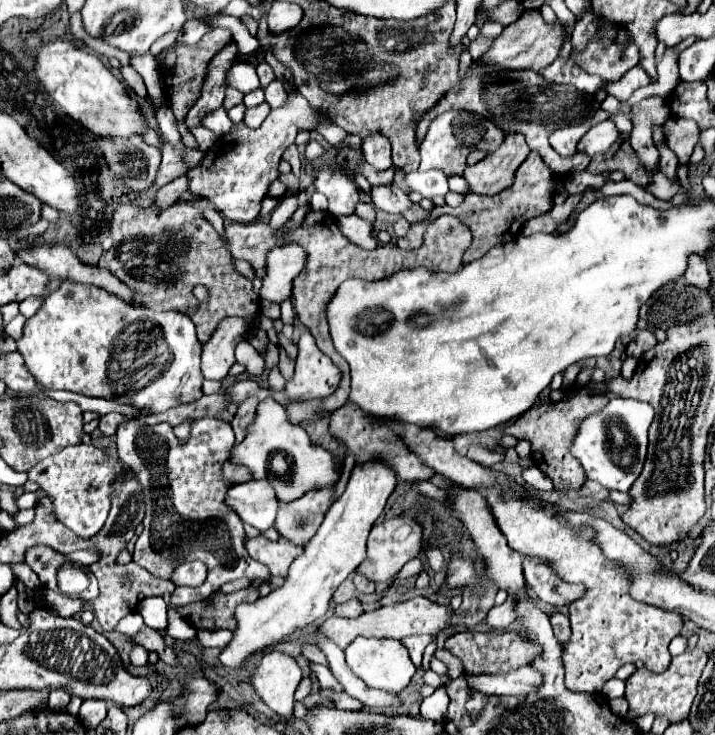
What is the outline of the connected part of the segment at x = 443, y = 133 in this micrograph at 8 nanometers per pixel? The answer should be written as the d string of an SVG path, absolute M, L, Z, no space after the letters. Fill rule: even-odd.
M471 111L443 113L431 121L429 131L427 131L425 139L421 141L419 171L441 169L445 175L463 175L463 171L467 167L467 157L471 151L485 151L489 155L501 145L503 139L505 139L505 133L477 113L471 113Z

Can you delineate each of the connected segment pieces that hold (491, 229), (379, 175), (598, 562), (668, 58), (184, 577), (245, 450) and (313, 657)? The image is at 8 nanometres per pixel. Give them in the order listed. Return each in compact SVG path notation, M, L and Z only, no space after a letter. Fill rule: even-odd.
M531 151L525 163L517 169L515 183L507 187L505 191L497 195L465 195L465 201L457 209L435 207L431 217L441 217L443 213L449 213L449 215L455 215L465 227L471 229L473 243L463 255L463 263L469 263L477 257L483 257L491 247L499 243L505 245L521 229L521 225L527 219L547 213L553 207L553 193L555 193L553 183L555 183L555 175L543 165L541 157L535 151Z
M363 163L361 173L369 179L371 185L391 185L393 177L395 177L395 167L387 169L387 171L373 171L373 167L369 167L367 163Z
M487 491L487 501L497 525L505 533L509 547L521 555L543 559L565 583L585 585L583 597L569 605L571 639L563 647L565 685L571 691L599 693L623 663L643 661L649 671L665 671L671 661L669 641L681 631L681 615L637 603L629 595L629 579L617 563L607 563L601 549L593 543L591 531L575 535L565 527L559 515L543 515L533 503L521 499L503 499L501 491Z
M671 49L665 51L663 61L657 65L657 75L659 75L657 83L651 83L651 85L638 88L629 99L621 103L617 113L628 114L631 107L635 105L637 101L641 101L641 99L647 99L647 97L653 97L653 95L661 95L661 97L671 95L671 89L679 83L677 55L673 55Z
M187 561L175 567L171 577L175 585L185 585L185 587L199 587L205 579L207 579L207 567L201 561Z
M269 395L267 399L263 399L257 405L257 419L249 427L249 431L245 435L245 441L241 441L239 445L233 447L231 457L235 461L239 461L239 464L247 467L252 474L252 479L261 480L268 476L268 460L271 459L271 455L275 451L283 451L291 461L291 479L287 481L287 487L275 487L277 489L277 499L281 503L291 503L291 501L303 497L307 491L333 487L343 473L343 467L341 467L337 455L333 455L325 447L319 447L317 443L313 443L309 433L303 427L289 425L283 405ZM259 447L263 449L263 453L259 451Z
M301 643L301 655L307 657L309 661L315 661L315 663L323 663L325 665L325 655L321 655L321 651L317 651L315 645Z

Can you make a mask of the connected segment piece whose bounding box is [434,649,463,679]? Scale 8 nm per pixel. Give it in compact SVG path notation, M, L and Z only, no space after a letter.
M437 649L434 655L447 665L447 669L449 669L447 675L449 675L451 679L457 679L457 677L461 675L461 669L463 669L463 667L461 667L461 661L459 661L451 651L447 651L447 649Z

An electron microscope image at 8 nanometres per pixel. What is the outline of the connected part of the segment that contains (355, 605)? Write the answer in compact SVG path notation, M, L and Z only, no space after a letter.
M351 599L351 601L343 603L343 609L341 611L337 609L337 613L341 613L343 617L359 617L363 613L363 605L359 599Z

